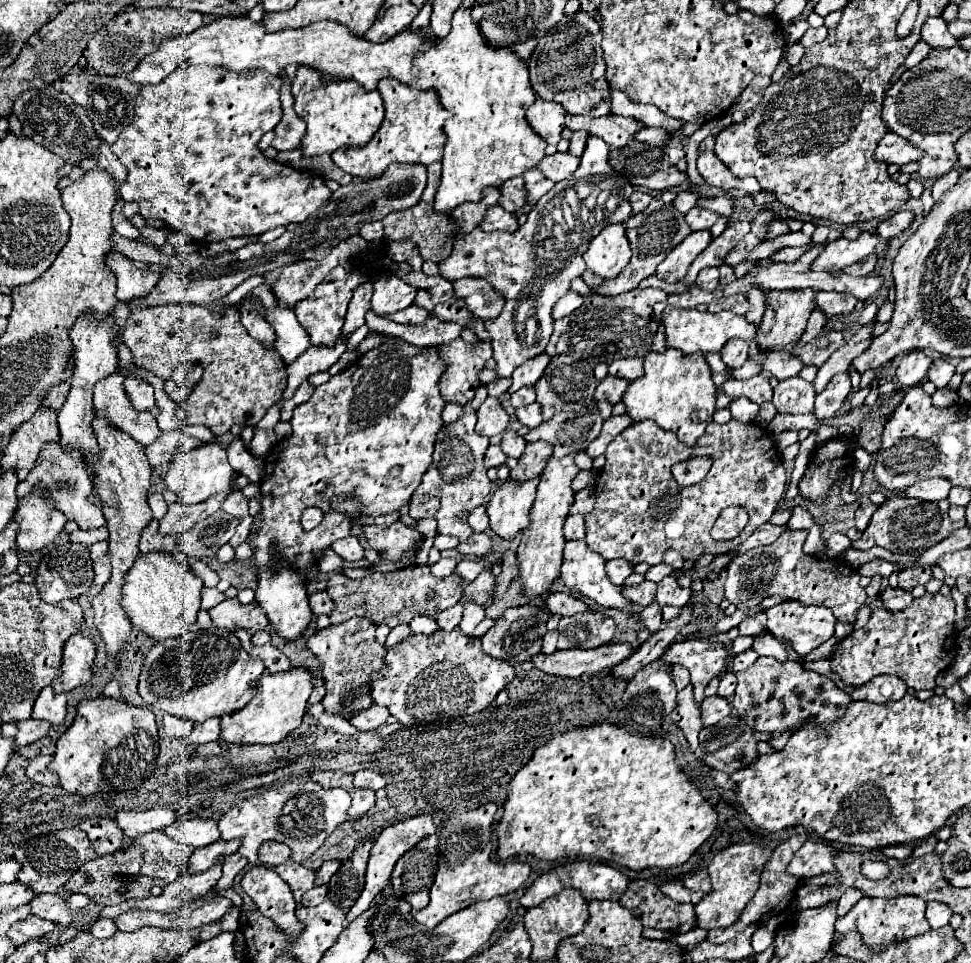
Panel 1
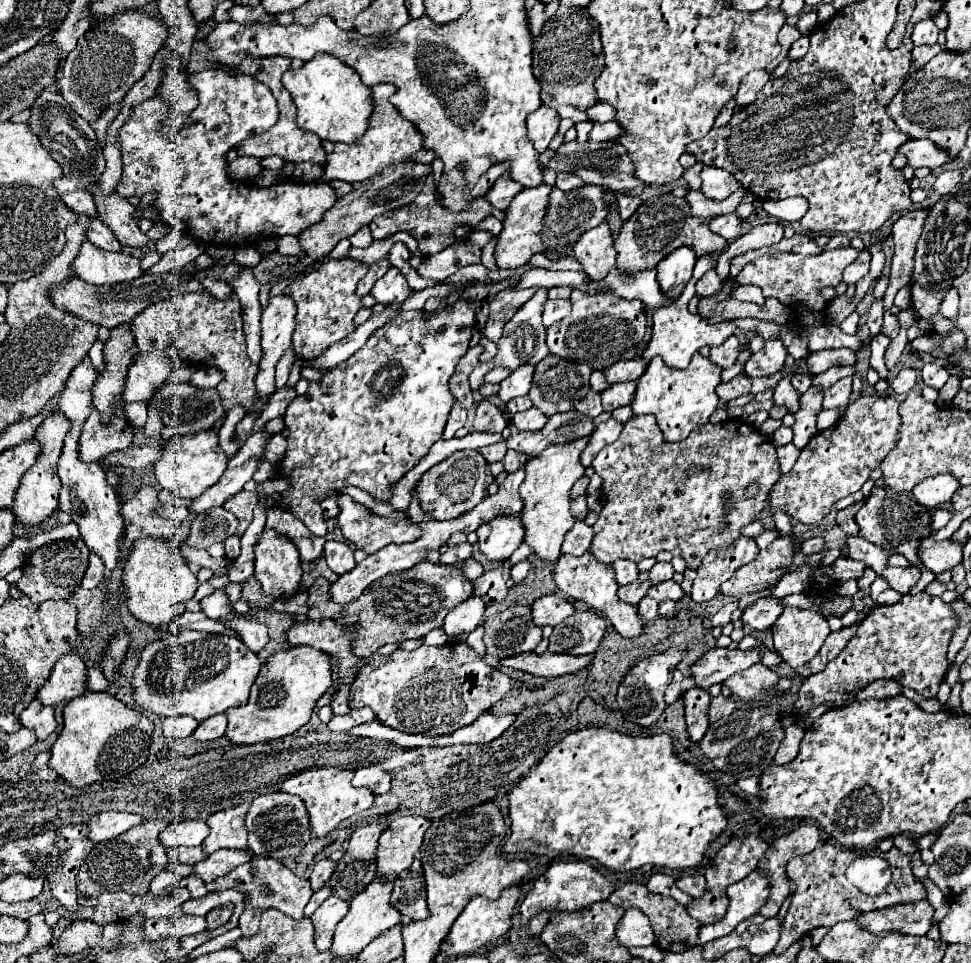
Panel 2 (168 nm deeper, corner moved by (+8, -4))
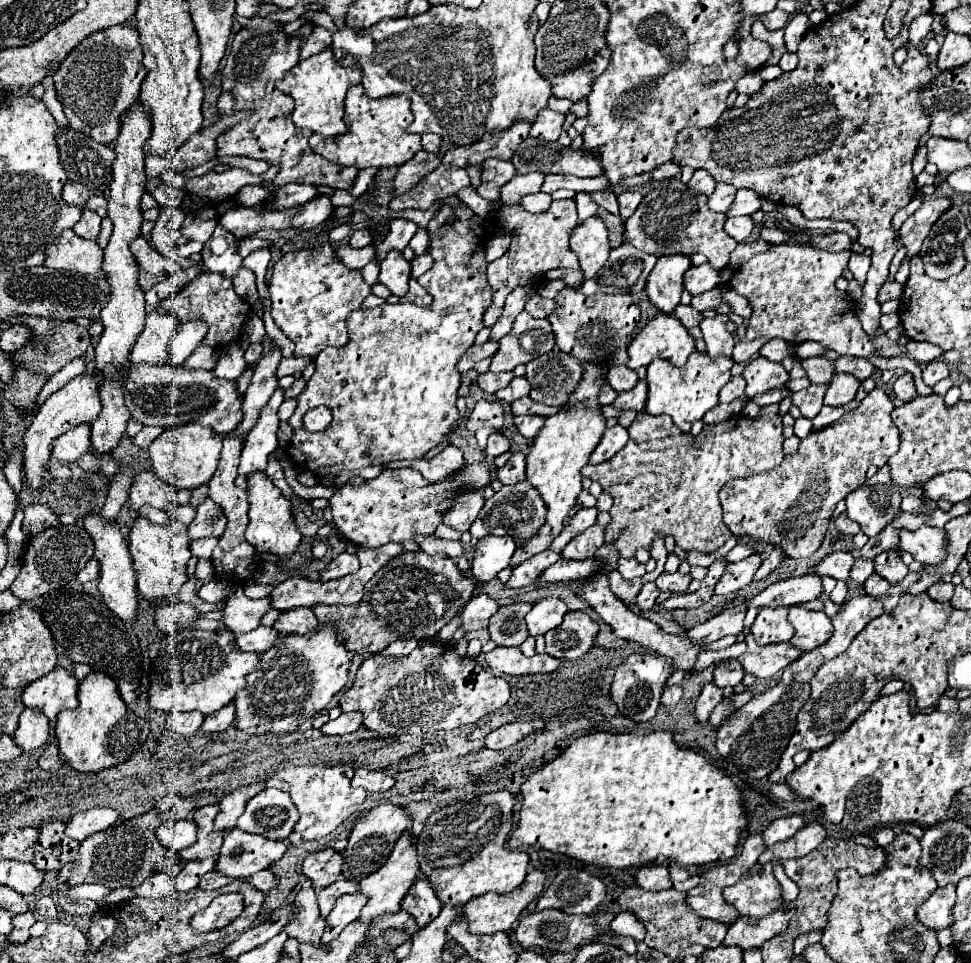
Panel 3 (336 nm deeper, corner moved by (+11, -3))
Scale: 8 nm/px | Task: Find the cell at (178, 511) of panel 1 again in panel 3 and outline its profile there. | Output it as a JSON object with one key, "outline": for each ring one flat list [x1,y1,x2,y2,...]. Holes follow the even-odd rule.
{"outline":[[278,388,278,392,274,392,274,396,270,398,270,404,266,404,266,408,262,408,262,416,258,418,258,424,252,428,250,436,246,438,242,456,240,456,240,466,238,466,238,474,240,476,250,476,254,472,264,472,268,466,268,458,274,452,274,448,278,446,276,440,276,432,278,432,278,406,284,402,282,398,282,388]]}

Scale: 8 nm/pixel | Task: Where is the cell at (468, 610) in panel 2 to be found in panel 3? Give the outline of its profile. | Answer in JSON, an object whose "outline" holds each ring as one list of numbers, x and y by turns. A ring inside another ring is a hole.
{"outline":[[476,594,470,598,470,602,460,610,460,622,464,632,480,630,488,626,490,616,498,610,496,600,492,600,488,594]]}

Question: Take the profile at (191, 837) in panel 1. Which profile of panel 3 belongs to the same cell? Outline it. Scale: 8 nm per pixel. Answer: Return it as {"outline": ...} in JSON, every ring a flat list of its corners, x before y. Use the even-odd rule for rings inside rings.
{"outline":[[178,820,178,822,164,822,156,830,156,838,160,840,162,846,170,848,172,852,180,852,182,848,188,848,196,840,196,830,198,826,194,820]]}

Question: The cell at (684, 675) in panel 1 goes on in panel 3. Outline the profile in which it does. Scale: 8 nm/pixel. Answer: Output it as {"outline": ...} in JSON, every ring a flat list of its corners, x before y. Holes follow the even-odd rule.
{"outline":[[666,686,662,694,662,704,664,706,674,706,682,698,682,688,680,686]]}

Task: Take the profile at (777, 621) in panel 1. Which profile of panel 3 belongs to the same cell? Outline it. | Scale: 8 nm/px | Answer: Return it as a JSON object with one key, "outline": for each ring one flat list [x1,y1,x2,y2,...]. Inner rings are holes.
{"outline":[[790,606,788,608,788,622,794,626,794,636,790,644,800,652,810,652,832,636,832,622,824,612,814,612,804,606]]}

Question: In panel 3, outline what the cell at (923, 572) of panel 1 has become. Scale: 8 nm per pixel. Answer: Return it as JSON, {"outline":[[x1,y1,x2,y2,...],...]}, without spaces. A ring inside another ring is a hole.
{"outline":[[892,550,878,554,874,558,874,568,876,568,876,574,888,580,890,584,902,582,904,576,908,574,908,566,900,560,900,552,892,552]]}

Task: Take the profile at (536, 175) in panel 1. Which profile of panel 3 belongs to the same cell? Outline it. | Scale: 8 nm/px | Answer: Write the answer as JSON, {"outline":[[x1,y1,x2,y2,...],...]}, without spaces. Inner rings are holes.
{"outline":[[554,200,546,212,532,214,522,208,522,204,504,204,498,210,496,224,510,230,512,242,504,256,488,264,488,284,492,286,492,304,484,314,484,324,494,326,498,316,502,314,502,306,506,296,522,284,540,284,544,272,552,268,578,268,578,256,570,250,570,232,576,226,578,214,574,200]]}

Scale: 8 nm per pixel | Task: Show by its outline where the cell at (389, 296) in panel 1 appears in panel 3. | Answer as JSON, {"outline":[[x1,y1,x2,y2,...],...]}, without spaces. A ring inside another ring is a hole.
{"outline":[[390,252,380,262,380,278,378,282,384,284,394,296,404,296,408,292,410,280,410,262,402,258,400,252]]}

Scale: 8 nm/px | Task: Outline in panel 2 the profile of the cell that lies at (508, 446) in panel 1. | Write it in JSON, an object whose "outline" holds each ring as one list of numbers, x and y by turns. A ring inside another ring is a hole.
{"outline":[[509,449,507,455,505,455,505,459,503,459,505,471,507,471,507,473,515,473,519,467,523,467,523,465,527,463,527,459,529,459,529,457,527,457,525,453,519,453,519,451]]}

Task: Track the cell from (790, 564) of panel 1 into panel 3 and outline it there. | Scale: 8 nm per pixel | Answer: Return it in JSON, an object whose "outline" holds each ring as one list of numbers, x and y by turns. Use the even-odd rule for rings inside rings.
{"outline":[[756,552,756,554,740,560,740,562,732,562,732,564,726,568,724,576,718,580,718,584,716,584,716,594,718,594,718,596,728,596,728,594,738,592,738,590,744,588,746,584,750,584,754,572,756,572,756,570,760,568,760,564,762,564,762,556,764,556,764,552]]}

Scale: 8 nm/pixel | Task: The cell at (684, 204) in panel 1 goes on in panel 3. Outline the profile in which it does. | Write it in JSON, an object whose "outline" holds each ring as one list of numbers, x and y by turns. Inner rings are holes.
{"outline":[[742,188,742,190,736,192,734,202,732,202,730,210,726,212,726,216,744,216,744,214,750,216,752,212,756,212,760,208,762,208,762,200,758,198,758,194,752,192,752,190]]}

